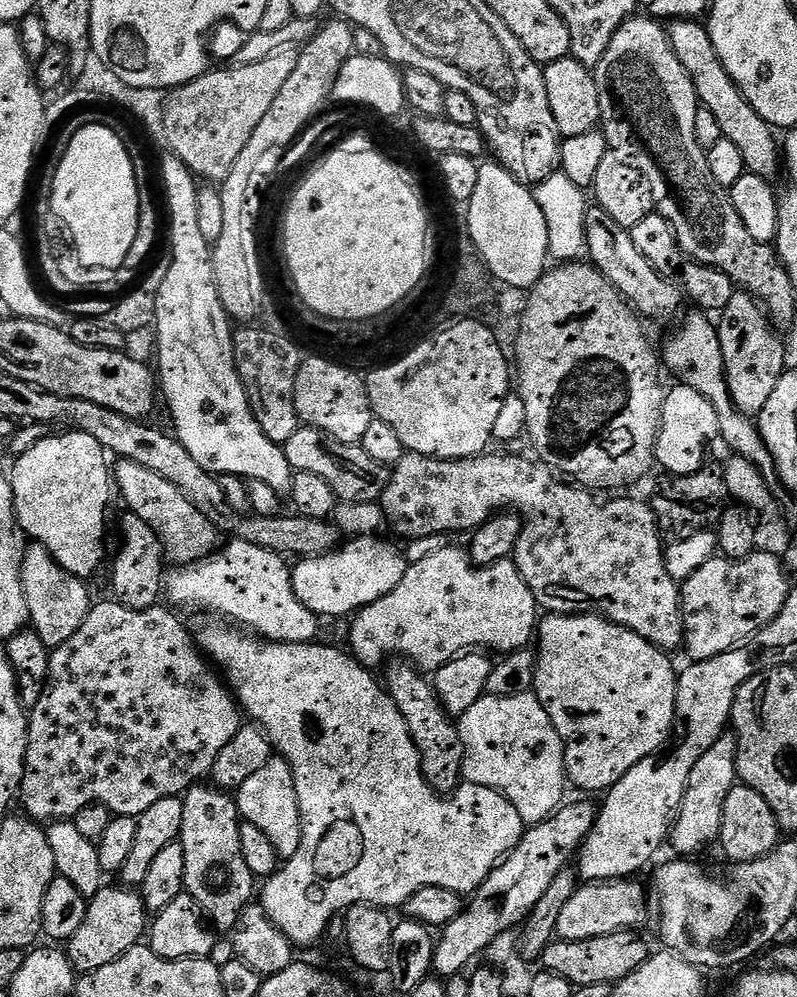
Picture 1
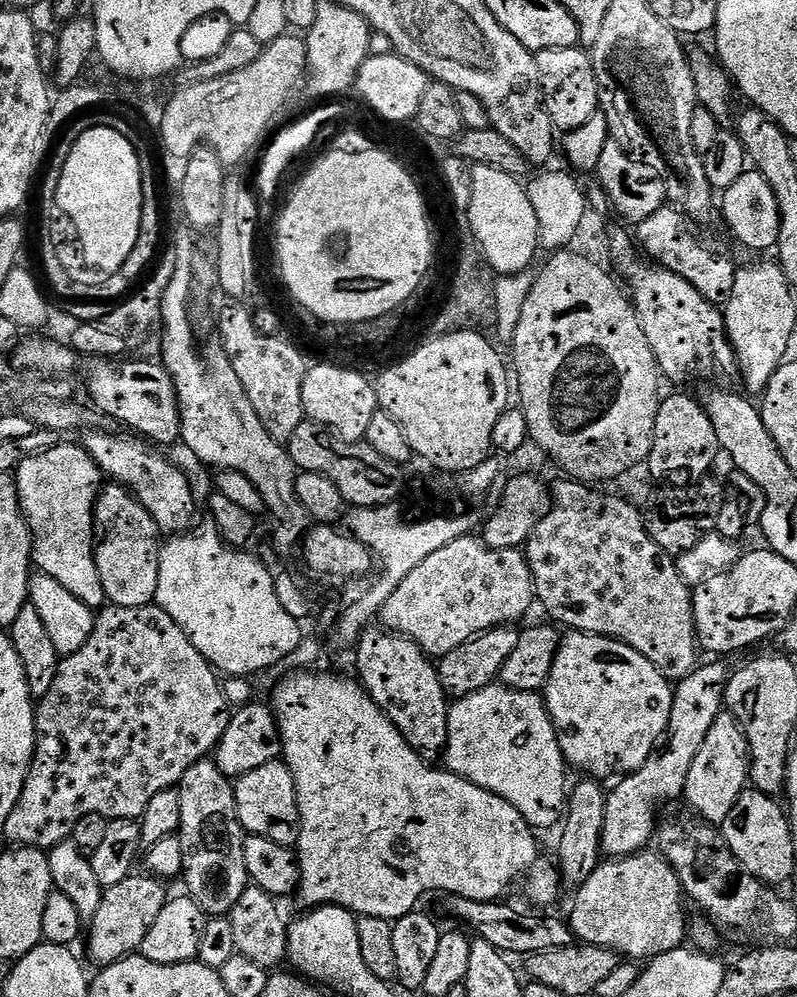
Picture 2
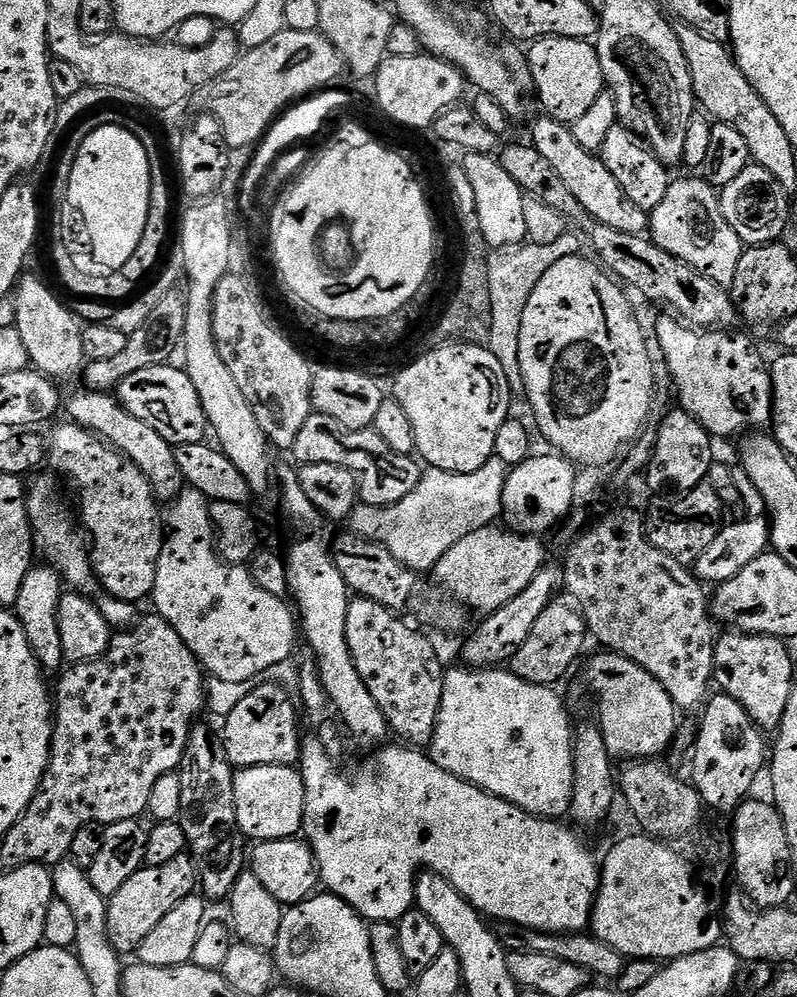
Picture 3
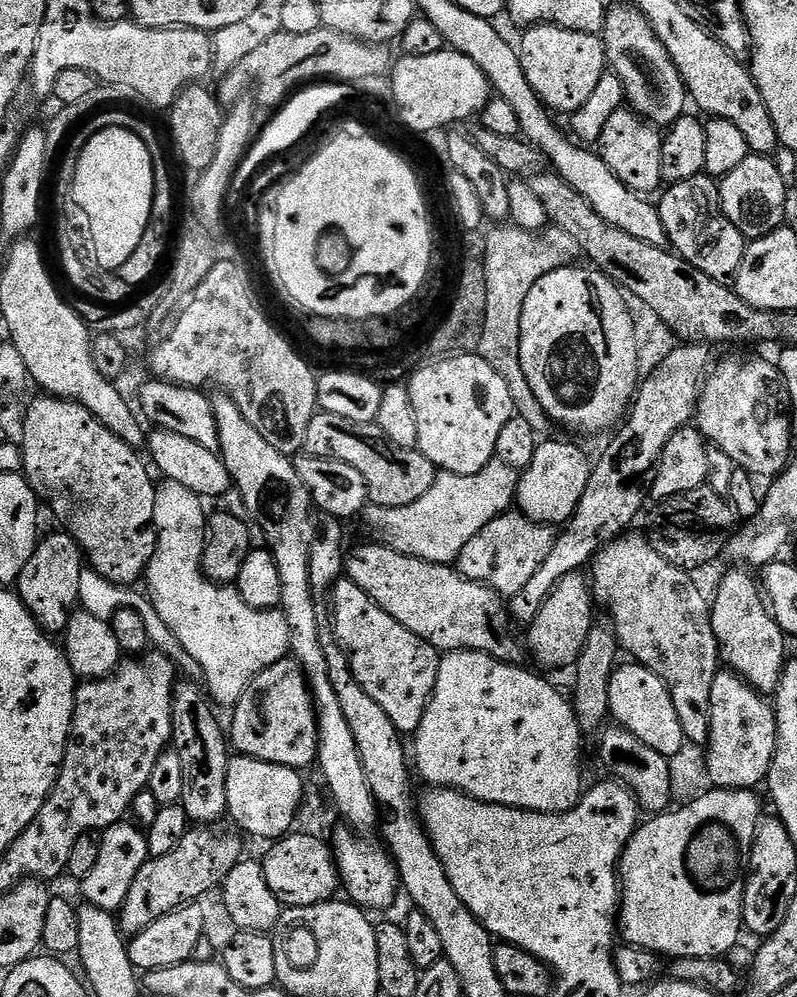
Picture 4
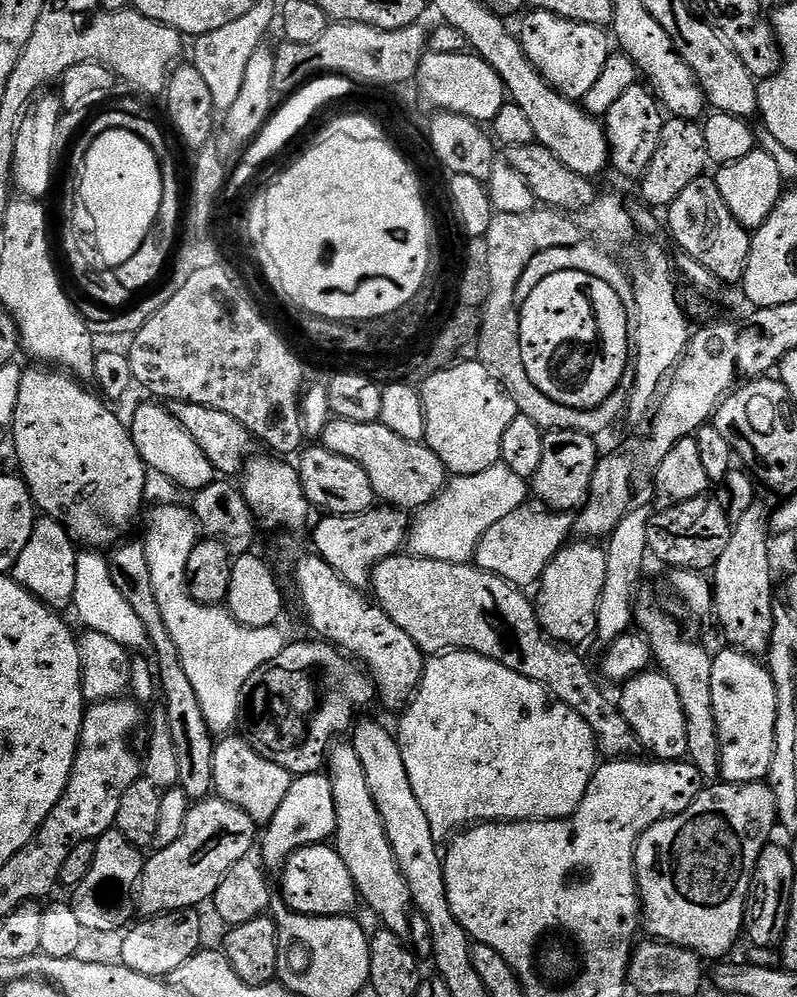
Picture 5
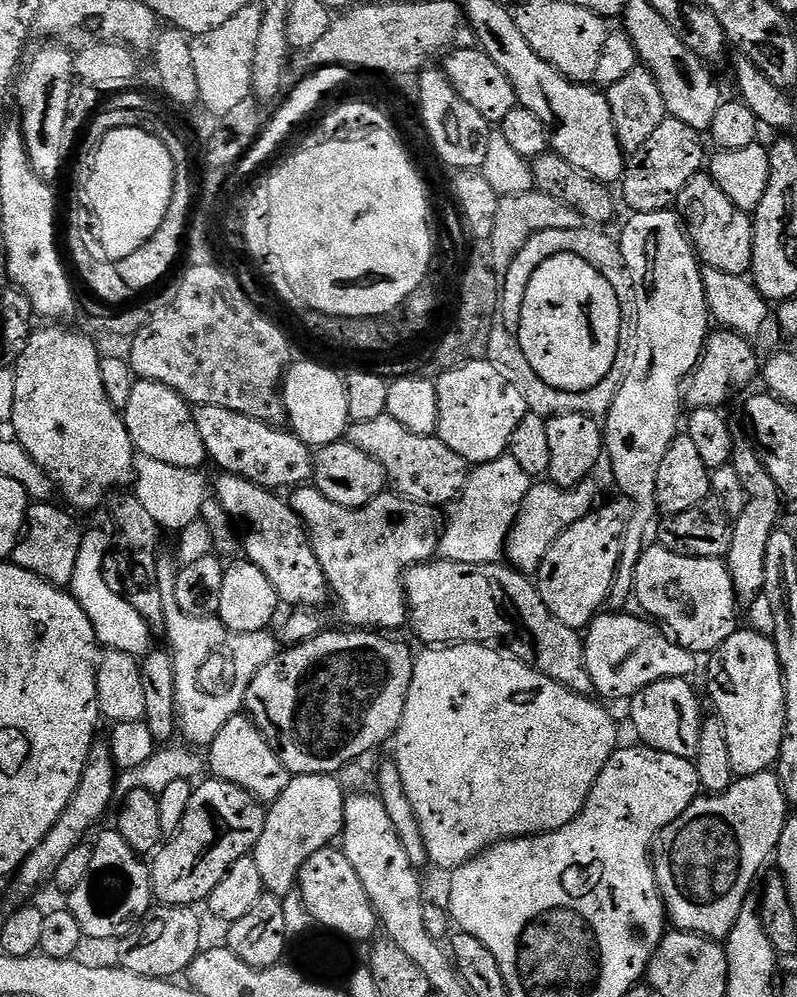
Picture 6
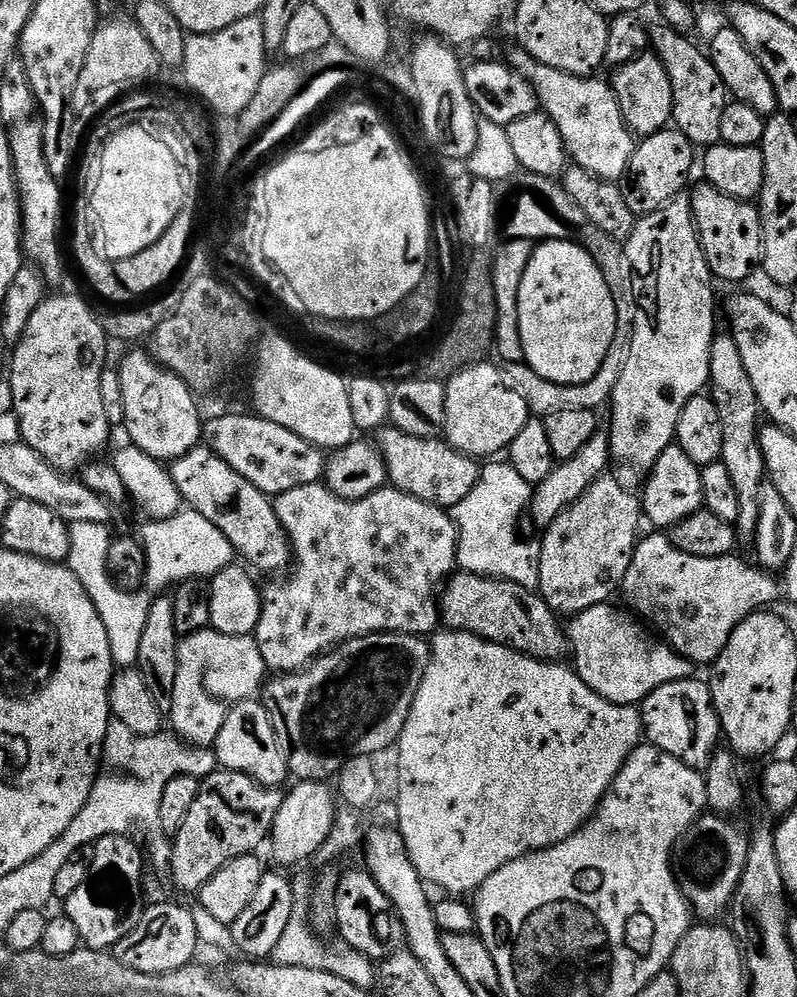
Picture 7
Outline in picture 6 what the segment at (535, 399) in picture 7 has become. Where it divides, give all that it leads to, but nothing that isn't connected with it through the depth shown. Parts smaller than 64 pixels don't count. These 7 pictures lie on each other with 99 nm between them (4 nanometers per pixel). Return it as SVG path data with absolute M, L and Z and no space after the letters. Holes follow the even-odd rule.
M499 322L490 330L486 359L494 366L494 370L498 370L498 374L502 374L502 378L506 378L506 382L510 382L510 386L514 386L514 390L518 390L518 394L522 394L522 398L526 398L528 411L545 418L566 414L582 414L593 418L607 416L610 406L614 406L614 398L618 398L618 390L622 390L622 382L626 382L628 364L632 364L632 360L628 360L628 344L624 344L624 348L618 348L614 366L610 366L610 374L606 374L606 378L602 378L598 386L585 392L554 390L554 386L546 386L546 382L542 382L542 378L534 374L530 362L526 362L526 354L522 354L522 346L517 333Z

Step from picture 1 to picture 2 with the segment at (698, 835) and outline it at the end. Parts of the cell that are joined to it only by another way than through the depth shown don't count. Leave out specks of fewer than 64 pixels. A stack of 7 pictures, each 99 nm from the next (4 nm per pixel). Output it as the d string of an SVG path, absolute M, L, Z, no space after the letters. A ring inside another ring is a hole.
M721 711L716 725L712 727L710 734L706 734L706 742L702 742L702 750L698 750L698 758L694 758L694 766L690 766L683 799L688 800L689 806L693 808L691 811L699 819L720 826L723 825L726 814L730 814L734 802L738 802L738 798L749 784L750 761L746 734L736 723L731 712Z

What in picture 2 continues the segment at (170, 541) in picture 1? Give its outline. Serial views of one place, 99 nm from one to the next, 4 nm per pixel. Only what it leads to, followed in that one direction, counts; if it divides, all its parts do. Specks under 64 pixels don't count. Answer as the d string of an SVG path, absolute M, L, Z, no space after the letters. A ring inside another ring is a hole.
M89 431L85 435L88 437L82 440L83 447L89 452L103 475L109 481L120 484L136 495L138 502L142 502L142 506L150 510L161 533L179 534L189 531L197 520L196 496L192 493L192 484L188 481L187 474L178 465L171 464L160 453L163 451L157 450L151 443L132 434L115 436L112 432L104 431Z

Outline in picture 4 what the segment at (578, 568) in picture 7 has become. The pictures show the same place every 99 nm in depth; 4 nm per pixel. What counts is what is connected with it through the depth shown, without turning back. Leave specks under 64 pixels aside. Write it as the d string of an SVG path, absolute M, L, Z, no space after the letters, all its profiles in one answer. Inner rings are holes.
M583 571L566 574L554 586L550 598L538 610L538 618L527 625L528 644L532 647L532 656L544 668L568 668L575 665L582 654L582 646L586 646L586 638L594 626L592 620L594 597L589 577Z

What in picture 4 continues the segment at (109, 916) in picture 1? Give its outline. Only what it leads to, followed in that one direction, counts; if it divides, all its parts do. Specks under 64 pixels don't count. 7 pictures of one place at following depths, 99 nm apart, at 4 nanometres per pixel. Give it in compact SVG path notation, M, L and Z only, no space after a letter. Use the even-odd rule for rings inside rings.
M196 826L184 835L179 846L170 850L170 854L147 860L142 870L138 870L138 878L134 878L130 894L126 894L126 902L118 913L120 930L125 937L136 936L146 930L150 922L158 922L158 918L170 914L175 908L199 901L199 896L206 895L215 884L217 887L242 859L241 837L232 832L223 832L220 826Z

